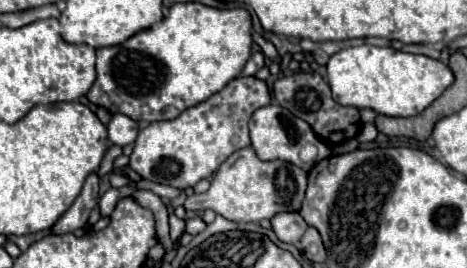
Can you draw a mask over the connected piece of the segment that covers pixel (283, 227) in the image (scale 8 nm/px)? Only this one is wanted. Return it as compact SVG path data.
M282 213L274 215L272 229L276 231L276 237L284 243L298 243L306 231L308 223L300 217L300 213Z

